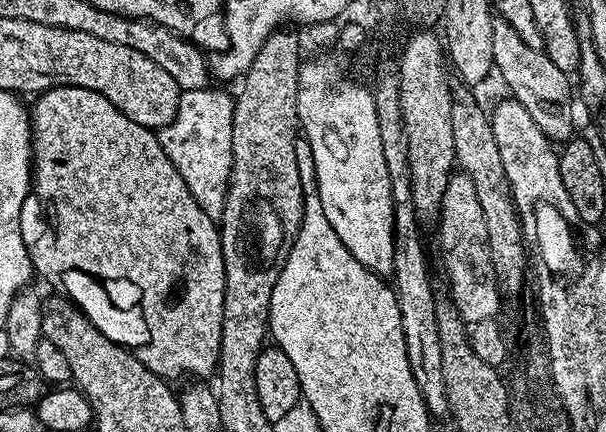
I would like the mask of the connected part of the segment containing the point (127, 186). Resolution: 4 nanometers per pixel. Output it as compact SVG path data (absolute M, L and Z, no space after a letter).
M53 87L53 89L52 89L52 90L50 90L50 91L43 91L43 92L41 92L41 94L39 94L39 95L38 95L38 96L37 96L37 98L35 98L35 99L38 99L38 100L36 100L36 101L35 101L35 103L34 103L34 107L33 107L33 103L32 103L32 106L31 106L31 107L30 107L30 108L29 108L29 112L30 112L30 149L31 149L31 152L32 152L32 189L33 189L33 192L34 192L34 193L35 193L35 194L36 194L36 195L37 195L37 193L38 193L38 195L39 195L39 197L38 197L38 199L39 199L39 201L40 201L40 202L42 202L42 203L43 203L43 205L44 205L44 206L46 206L46 215L47 215L47 217L48 217L48 218L50 218L50 227L51 227L51 229L52 229L52 230L54 230L54 232L52 232L52 233L51 233L51 235L46 235L46 236L44 236L44 237L43 237L43 239L42 239L42 243L33 243L33 242L31 242L31 243L30 243L30 244L29 244L29 249L30 249L30 261L31 261L31 264L32 264L32 267L33 267L33 270L34 270L34 271L35 271L35 272L37 272L37 274L38 274L38 271L39 271L39 273L40 273L40 274L42 274L42 275L43 275L43 277L44 277L44 278L46 278L46 279L47 279L47 281L48 281L48 282L50 282L50 283L51 283L51 285L52 285L52 286L54 286L54 287L51 287L51 288L54 288L54 289L58 289L58 288L61 288L61 290L62 290L62 291L63 291L63 292L64 292L64 294L65 294L65 296L66 296L66 298L68 298L68 299L71 299L71 300L72 300L72 301L73 301L73 303L74 303L74 304L75 304L75 305L76 305L76 306L77 306L77 307L79 307L79 309L80 309L80 310L82 310L82 311L83 311L83 312L84 312L84 314L85 314L85 315L86 315L86 316L87 316L87 317L88 317L88 321L92 321L92 325L96 325L96 329L97 329L97 330L98 330L98 331L99 331L99 332L100 332L100 333L104 333L104 337L108 337L108 341L112 341L112 342L113 342L113 343L115 343L115 344L116 344L116 345L120 345L120 346L121 346L121 347L125 347L125 348L126 348L126 350L128 350L128 351L131 351L131 352L132 352L132 354L134 354L134 356L135 356L135 357L137 357L137 359L138 359L138 360L140 360L140 361L141 361L141 363L143 363L143 365L145 365L145 367L147 367L147 368L148 368L148 369L152 369L152 373L156 373L156 374L157 374L157 375L161 375L161 376L162 376L162 378L163 378L163 379L165 379L165 380L167 380L167 381L175 381L175 380L174 380L174 379L178 379L178 378L180 378L180 377L181 377L181 375L196 375L196 377L206 377L206 317L210 317L210 315L212 315L212 317L214 317L214 319L222 319L222 318L223 318L223 317L224 317L224 293L225 293L225 292L226 292L226 274L225 274L225 273L224 273L224 257L223 257L223 256L222 256L222 233L221 233L221 230L220 230L220 227L219 227L219 224L218 224L218 223L217 223L217 222L216 222L216 220L214 220L214 219L213 219L213 218L212 218L212 217L208 217L208 213L204 213L204 209L200 209L200 205L199 205L199 204L198 204L198 202L197 202L197 201L196 201L196 197L192 197L192 193L191 193L191 192L190 192L190 190L189 190L189 189L188 189L188 185L187 185L187 184L186 184L186 182L185 182L185 181L184 181L184 177L180 177L180 173L179 173L179 172L178 172L178 170L177 170L177 169L176 169L176 165L172 165L172 161L168 161L168 153L164 153L164 149L163 149L163 148L162 148L162 146L161 146L161 145L160 145L160 141L159 141L159 140L158 140L158 137L157 137L157 134L155 134L155 132L154 132L154 131L153 131L153 130L151 130L151 128L149 128L149 127L145 127L145 126L144 126L144 125L140 125L140 124L139 124L139 123L137 123L137 122L136 122L136 121L132 121L132 120L131 120L131 119L130 119L130 118L128 118L128 117L127 117L127 115L125 115L125 114L124 114L124 113L120 113L120 109L116 109L116 105L112 105L112 101L108 101L108 97L100 97L100 93L92 93L92 89L80 89L80 88L79 88L79 87Z

